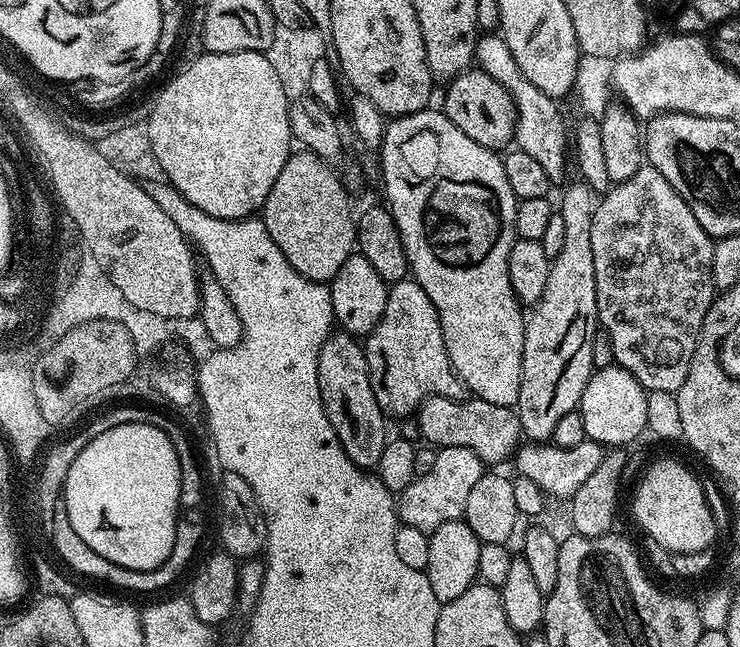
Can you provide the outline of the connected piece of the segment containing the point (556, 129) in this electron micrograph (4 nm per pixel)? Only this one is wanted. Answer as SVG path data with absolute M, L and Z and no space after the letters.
M484 34L476 41L475 63L485 72L490 74L512 95L512 101L516 104L516 134L515 147L522 149L530 158L535 158L546 170L549 181L556 182L564 176L564 152L569 151L570 142L566 137L566 128L560 121L560 108L553 97L542 94L534 82L530 82L518 70L518 62L514 62L514 54L510 54L510 46L506 46L503 35Z

